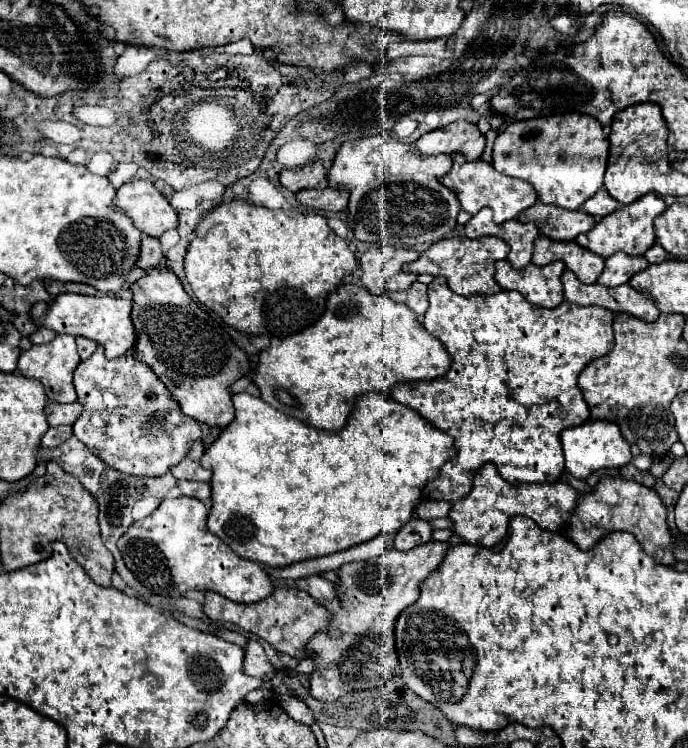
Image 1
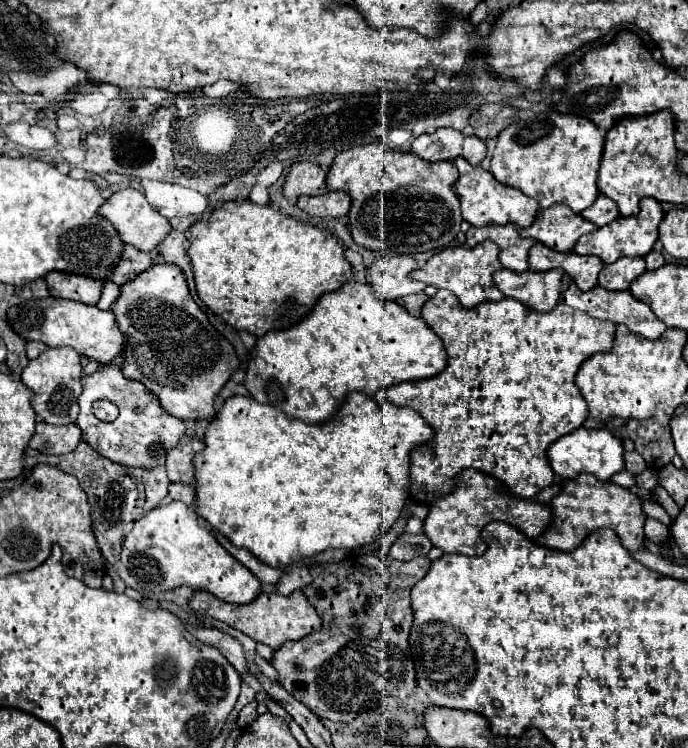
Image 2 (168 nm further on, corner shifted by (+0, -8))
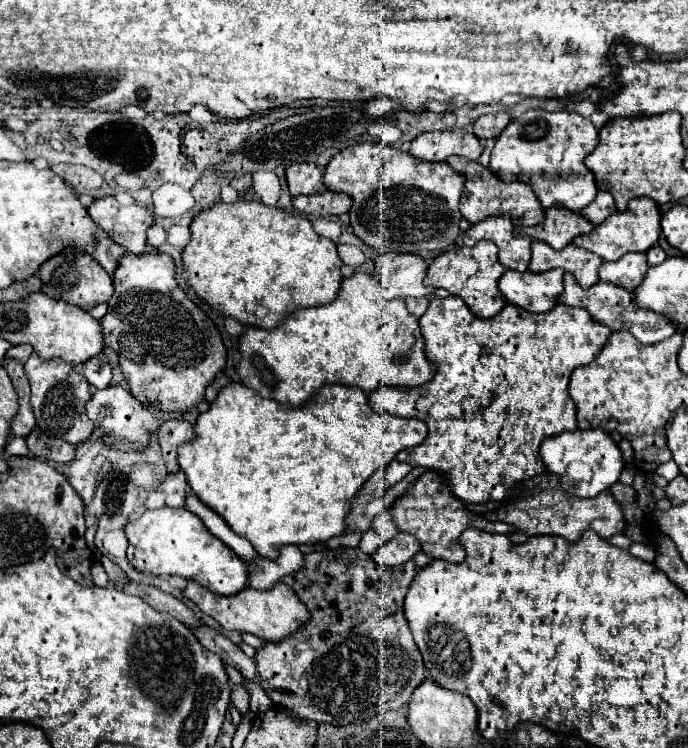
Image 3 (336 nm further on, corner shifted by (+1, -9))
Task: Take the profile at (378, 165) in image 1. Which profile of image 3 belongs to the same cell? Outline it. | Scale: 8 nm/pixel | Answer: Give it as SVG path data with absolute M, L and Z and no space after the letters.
M363 142L341 150L325 168L325 186L353 198L349 210L355 236L379 252L447 250L459 236L459 198L465 176L447 162L423 162L383 142Z

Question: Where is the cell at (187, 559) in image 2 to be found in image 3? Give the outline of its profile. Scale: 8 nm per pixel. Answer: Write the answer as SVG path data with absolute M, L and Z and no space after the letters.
M165 506L159 510L145 510L139 518L125 526L125 534L129 540L127 560L139 572L153 576L181 576L205 586L219 596L235 596L247 588L247 564L219 538L215 538L187 508Z

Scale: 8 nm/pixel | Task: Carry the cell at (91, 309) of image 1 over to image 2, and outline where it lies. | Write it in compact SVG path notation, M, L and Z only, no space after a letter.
M28 299L6 311L8 325L26 341L44 341L48 347L72 347L80 355L90 357L98 363L112 363L122 351L122 333L116 327L112 311L102 311L94 305L68 301L68 299Z

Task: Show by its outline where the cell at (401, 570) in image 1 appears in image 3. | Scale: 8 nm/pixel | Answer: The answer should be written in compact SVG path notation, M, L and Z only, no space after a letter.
M337 548L305 554L303 570L283 578L283 582L289 584L301 602L309 608L311 620L281 642L265 642L265 646L257 650L255 664L259 676L265 680L267 696L275 704L293 710L305 720L333 726L345 726L373 718L387 710L389 702L393 702L393 710L399 710L403 704L407 704L415 686L425 680L423 658L411 638L411 630L403 614L405 592L415 574L417 564L405 562L401 570L397 568L395 582L393 568L379 566L373 556L363 554L357 548Z

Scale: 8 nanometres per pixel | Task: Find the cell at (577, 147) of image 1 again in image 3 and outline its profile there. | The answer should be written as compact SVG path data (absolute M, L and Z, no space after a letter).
M529 110L515 118L497 138L491 152L491 170L503 182L531 184L543 208L567 206L569 210L583 210L597 196L597 182L585 166L587 154L599 144L599 134L593 122L575 112L543 112Z

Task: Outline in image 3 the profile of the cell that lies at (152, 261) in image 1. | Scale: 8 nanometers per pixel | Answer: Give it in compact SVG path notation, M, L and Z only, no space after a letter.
M99 238L99 242L95 244L95 260L103 266L103 270L113 276L113 272L119 266L119 258L125 256L127 250L119 244L115 244L111 238Z

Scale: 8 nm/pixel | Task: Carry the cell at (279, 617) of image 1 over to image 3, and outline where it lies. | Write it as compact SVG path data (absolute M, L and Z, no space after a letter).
M189 582L187 588L183 590L183 596L195 602L207 616L215 618L223 628L237 630L241 634L249 632L249 634L259 636L265 642L279 642L281 638L287 638L287 634L295 634L295 630L299 630L299 626L303 626L309 620L307 606L303 606L295 590L291 590L283 582L277 582L275 588L271 590L253 590L247 586L243 592L229 596L229 598L211 594L207 588L195 582Z

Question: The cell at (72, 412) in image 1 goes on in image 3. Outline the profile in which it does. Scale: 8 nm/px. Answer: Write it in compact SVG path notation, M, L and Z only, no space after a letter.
M35 428L27 436L27 448L37 458L51 460L51 462L57 462L57 464L71 462L75 458L75 450L77 450L77 446L63 442L63 438L51 438L51 436L43 434L39 428Z

